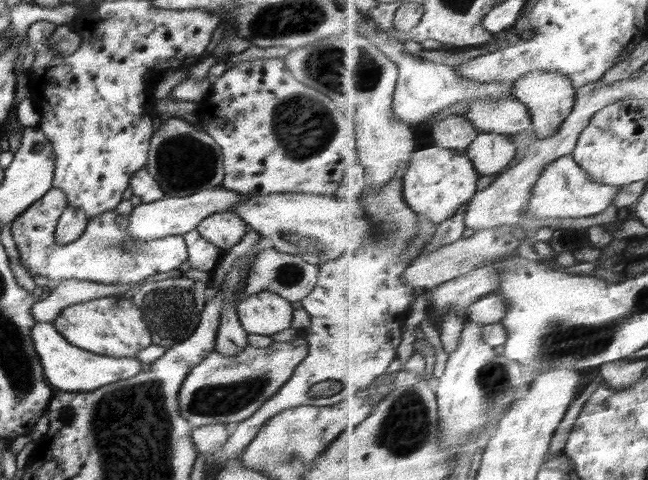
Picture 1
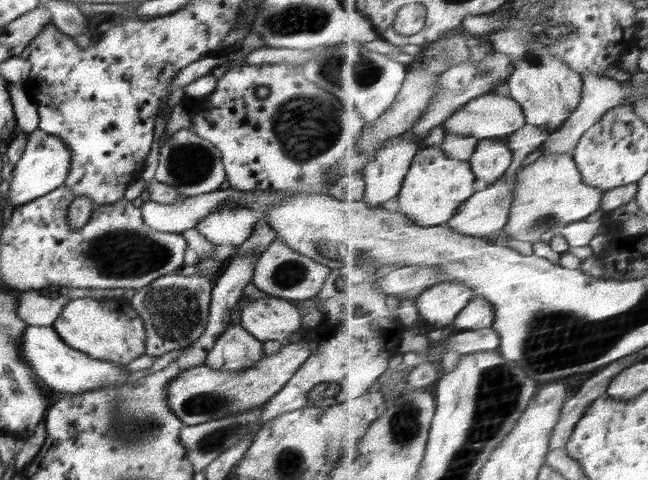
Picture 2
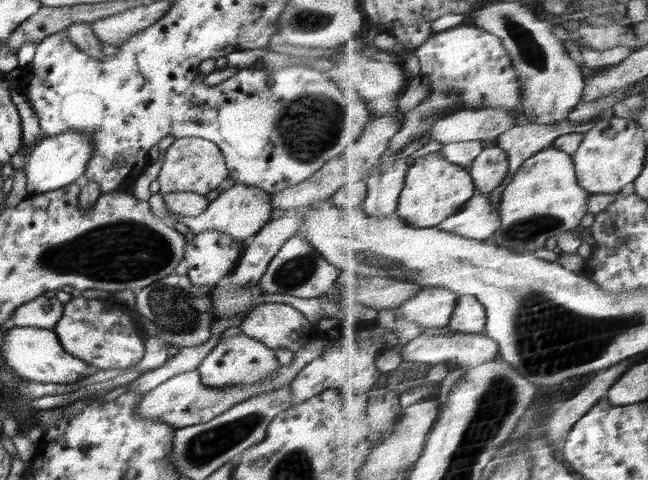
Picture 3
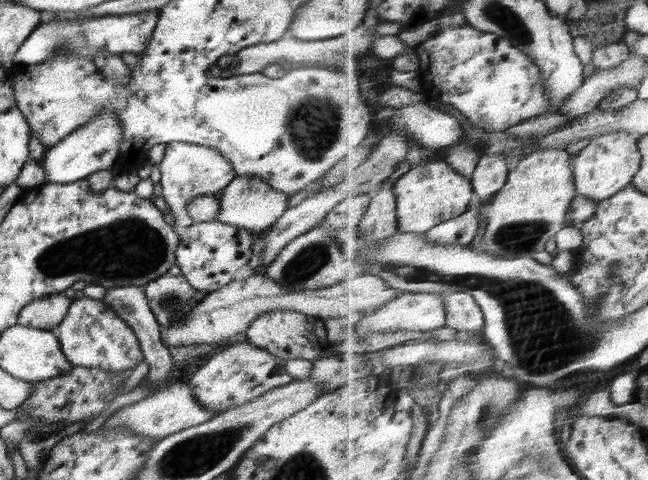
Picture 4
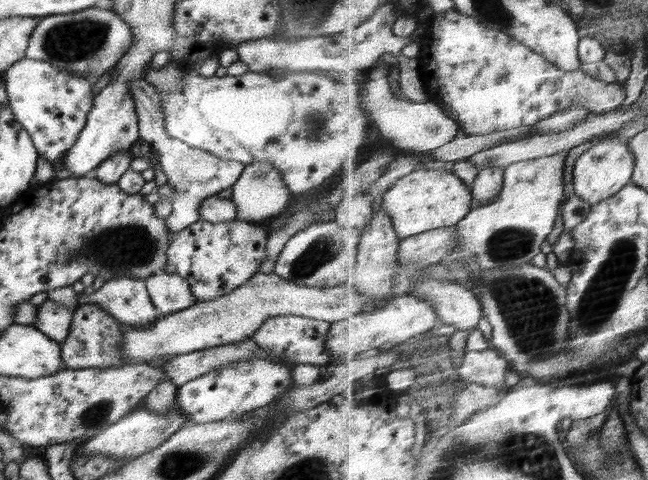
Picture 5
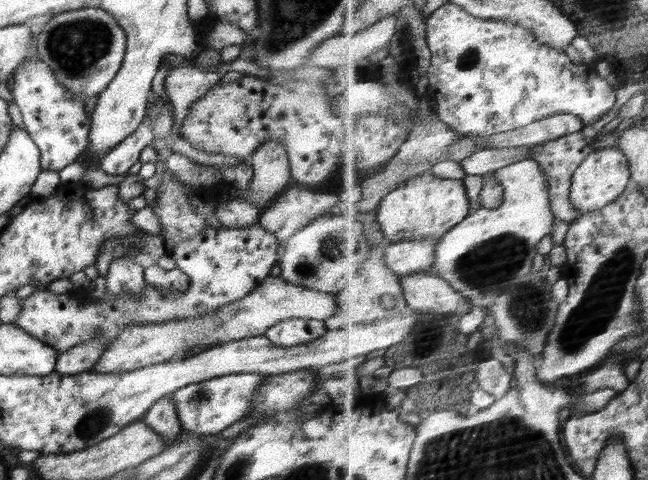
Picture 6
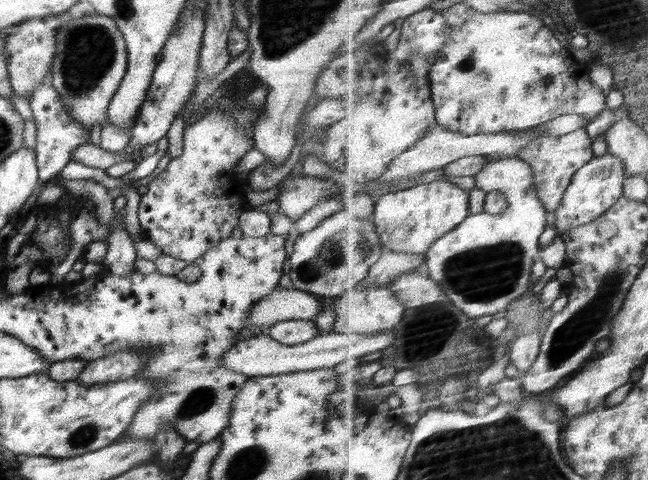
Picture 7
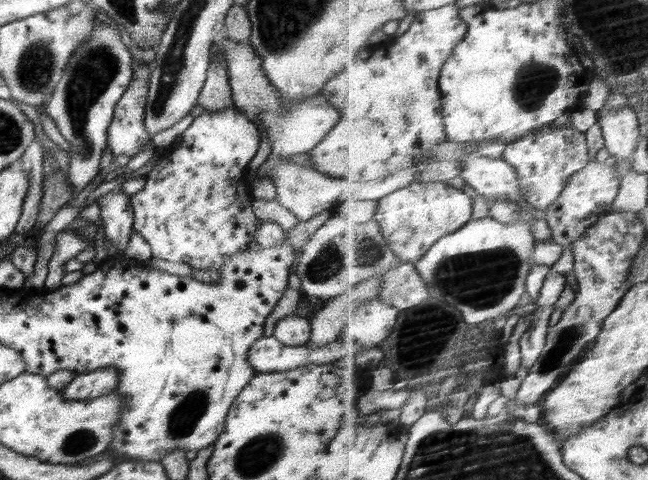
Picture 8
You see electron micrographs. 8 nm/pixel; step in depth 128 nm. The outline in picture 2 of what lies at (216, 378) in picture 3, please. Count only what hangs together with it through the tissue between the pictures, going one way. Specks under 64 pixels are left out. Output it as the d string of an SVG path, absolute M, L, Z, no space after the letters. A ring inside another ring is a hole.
M239 324L230 325L206 355L205 364L214 370L244 370L263 359L263 344Z

